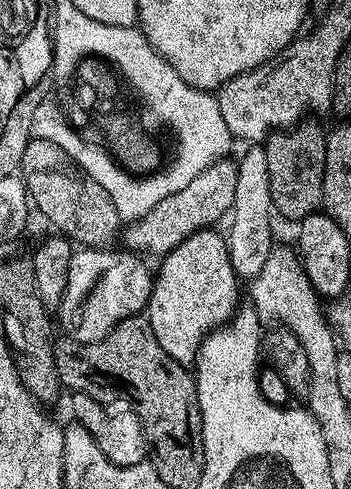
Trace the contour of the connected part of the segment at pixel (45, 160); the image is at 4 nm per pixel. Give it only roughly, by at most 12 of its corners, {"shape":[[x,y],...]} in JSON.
{"shape":[[29,138],[18,168],[57,232],[108,249],[110,193],[54,141]]}

